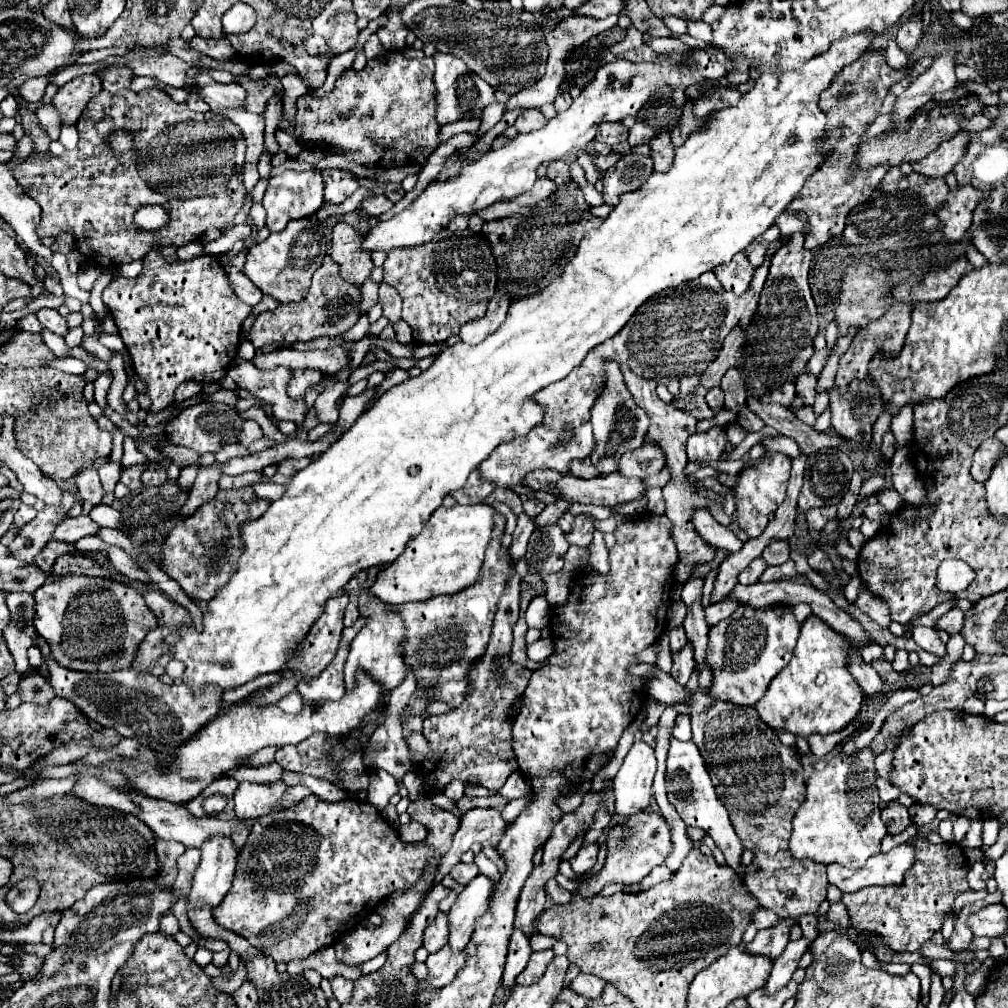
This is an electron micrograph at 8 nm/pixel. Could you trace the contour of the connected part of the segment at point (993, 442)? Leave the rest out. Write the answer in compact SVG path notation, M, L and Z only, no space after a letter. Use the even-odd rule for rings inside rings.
M991 437L989 441L983 441L981 449L977 449L977 453L972 457L971 475L983 483L989 477L989 471L995 465L997 455L1001 453L1003 453L1003 445L995 437Z

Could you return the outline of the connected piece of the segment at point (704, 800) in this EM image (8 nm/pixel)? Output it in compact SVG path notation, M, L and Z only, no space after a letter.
M677 739L671 741L671 749L669 749L669 757L667 757L667 797L669 797L669 803L677 809L679 817L687 825L701 827L703 831L707 831L709 837L715 839L717 847L725 855L727 865L733 867L739 877L743 877L745 869L739 867L741 853L743 853L741 839L737 837L737 833L729 821L727 809L719 803L719 799L715 795L715 787L713 787L711 777L707 773L705 761L703 761L703 757L693 741L677 741Z

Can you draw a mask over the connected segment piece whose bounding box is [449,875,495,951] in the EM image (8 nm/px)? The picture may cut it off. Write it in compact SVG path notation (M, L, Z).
M477 875L459 893L457 901L449 911L449 945L453 951L465 949L465 945L469 943L477 917L489 911L493 887L495 881L491 877Z

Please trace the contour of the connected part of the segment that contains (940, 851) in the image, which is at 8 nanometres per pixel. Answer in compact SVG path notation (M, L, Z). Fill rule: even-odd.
M919 837L913 841L913 845L917 851L915 865L909 869L909 873L905 873L901 885L865 887L857 893L843 895L843 903L851 915L851 925L855 929L883 935L885 945L897 953L919 951L919 947L929 941L935 931L941 929L945 915L953 909L955 893L969 889L969 863L957 843L933 845L925 837Z

